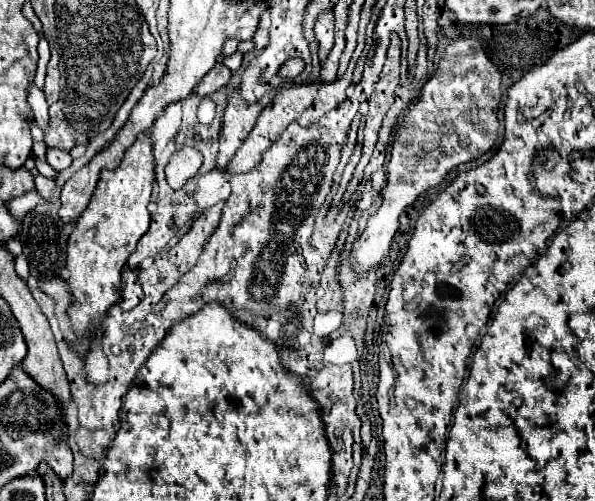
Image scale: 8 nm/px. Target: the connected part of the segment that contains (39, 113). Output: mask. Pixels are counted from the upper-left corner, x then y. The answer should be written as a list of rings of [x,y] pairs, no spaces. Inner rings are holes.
[[[32,85],[28,99],[30,99],[30,105],[34,109],[34,119],[36,119],[38,127],[42,131],[46,131],[48,129],[48,103],[44,99],[44,93],[36,85]]]

